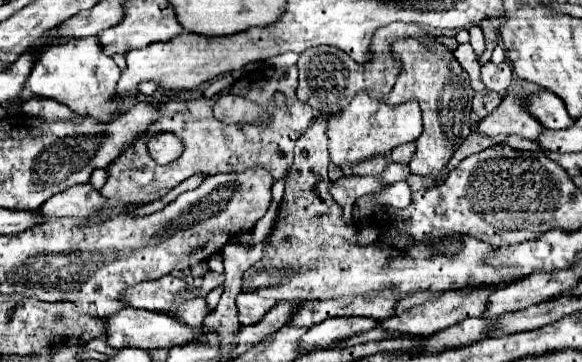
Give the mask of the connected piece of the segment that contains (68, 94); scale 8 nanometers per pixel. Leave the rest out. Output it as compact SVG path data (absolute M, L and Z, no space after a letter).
M43 36L43 40L47 42L35 48L33 70L27 78L31 92L35 92L37 96L47 96L57 102L63 102L77 114L89 114L101 122L109 122L109 118L113 118L119 106L115 84L121 76L121 70L113 62L113 58L109 58L101 50L97 36L73 40Z

